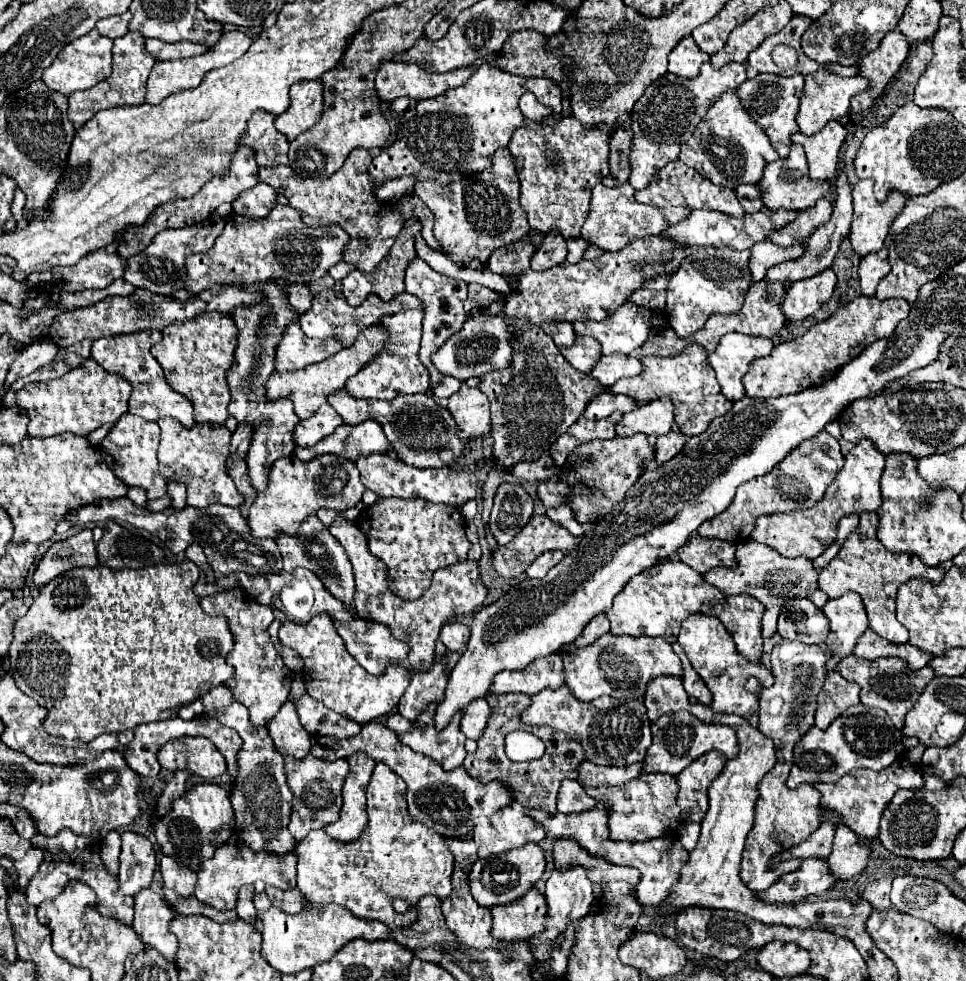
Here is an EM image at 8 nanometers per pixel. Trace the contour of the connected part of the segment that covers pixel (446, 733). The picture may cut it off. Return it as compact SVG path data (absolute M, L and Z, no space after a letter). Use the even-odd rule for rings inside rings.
M430 703L422 715L414 721L414 729L408 733L400 733L398 739L402 745L408 745L412 751L422 753L442 765L442 769L452 771L462 765L466 757L466 737L460 733L460 717L462 711L454 715L454 719L440 731L436 731L434 713L438 703Z

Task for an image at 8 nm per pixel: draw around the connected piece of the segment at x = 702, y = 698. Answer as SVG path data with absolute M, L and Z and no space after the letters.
M672 643L672 649L674 649L674 653L680 657L680 661L682 661L682 683L684 683L686 693L692 695L692 697L696 697L698 703L710 705L710 703L712 703L710 691L706 689L706 685L704 685L704 681L698 677L698 673L694 673L694 669L692 669L692 665L690 665L686 653L680 649L678 643Z

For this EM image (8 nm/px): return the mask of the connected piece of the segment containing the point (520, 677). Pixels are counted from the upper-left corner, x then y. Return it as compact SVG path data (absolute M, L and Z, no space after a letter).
M554 653L550 657L540 657L538 661L532 661L526 669L498 673L484 697L502 695L502 693L530 693L530 695L536 695L546 687L558 689L562 685L564 685L562 659Z

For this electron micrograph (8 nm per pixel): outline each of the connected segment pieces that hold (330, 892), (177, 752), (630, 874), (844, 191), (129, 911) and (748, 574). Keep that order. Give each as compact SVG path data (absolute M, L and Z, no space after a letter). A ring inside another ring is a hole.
M376 765L374 775L370 779L368 825L356 841L342 843L328 837L320 829L320 831L308 833L308 837L296 845L294 853L298 857L298 889L304 893L304 897L310 903L316 903L316 905L336 903L350 909L356 917L386 921L386 925L390 927L406 927L416 919L416 913L404 913L404 915L394 913L392 897L402 897L404 901L416 903L424 895L434 893L436 897L442 899L442 897L448 897L448 893L452 891L450 875L454 869L454 857L446 845L446 839L434 833L434 829L410 817L406 809L406 783L386 765Z
M180 737L164 743L158 749L158 763L166 771L186 769L202 779L214 779L226 771L222 753L206 737Z
M606 859L590 861L588 865L588 877L594 883L606 883L606 881L626 881L636 887L640 873L636 869L622 869L618 865L610 865Z
M840 163L838 167L838 179L836 179L836 201L834 201L834 209L832 209L832 217L830 221L822 227L822 229L816 229L814 235L808 239L808 251L806 251L806 257L798 259L798 261L788 261L786 265L776 265L774 269L768 271L768 277L766 281L772 283L772 281L782 281L782 283L794 283L794 281L800 281L800 279L808 279L808 277L814 277L818 275L820 271L828 269L838 253L838 247L840 247L840 241L842 237L846 237L846 233L850 231L850 223L852 223L852 187L846 179L846 173L844 173L844 163Z
M68 829L60 831L58 835L54 837L46 837L40 833L37 833L32 839L31 843L34 846L38 846L40 842L40 849L44 851L44 861L42 865L38 867L36 875L30 879L28 887L26 887L26 901L34 907L38 907L42 901L48 901L52 897L58 897L62 893L62 889L70 883L70 881L82 881L86 885L90 885L96 895L98 895L98 901L96 901L96 909L100 915L104 917L112 917L112 919L118 919L122 921L124 925L132 925L132 915L134 915L134 901L132 897L126 897L118 891L118 875L110 873L104 863L102 863L102 857L100 857L100 849L98 849L98 843L94 839L88 839L84 835L76 835Z
M752 539L738 543L736 557L738 557L738 567L734 567L734 569L726 569L726 567L710 569L708 573L704 573L704 579L710 585L718 587L724 595L728 595L728 593L738 595L742 591L742 593L754 595L758 601L762 601L766 605L766 615L762 619L762 637L764 640L776 632L776 611L780 611L782 601L788 601L790 597L804 599L806 593L810 593L810 589L818 589L818 571L814 569L812 561L806 557L782 557L782 555L778 555L778 551L766 549L766 545L758 545Z

